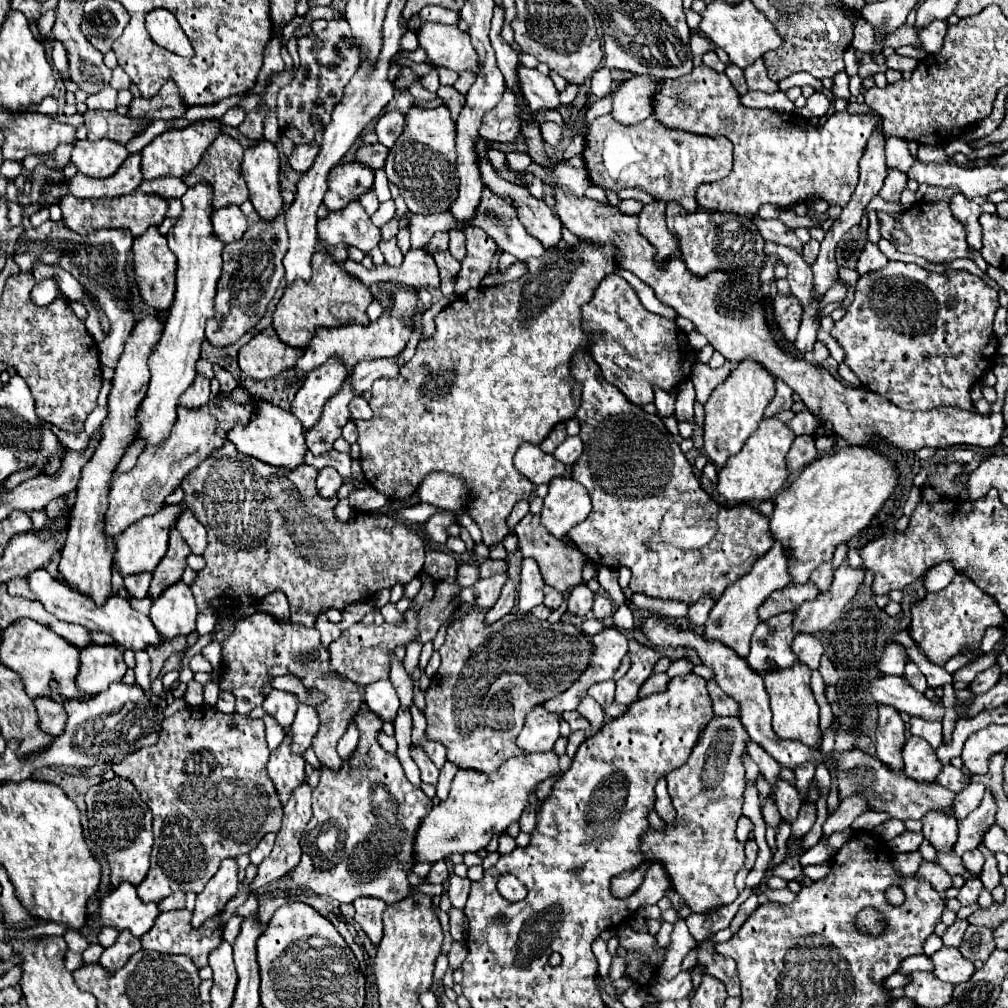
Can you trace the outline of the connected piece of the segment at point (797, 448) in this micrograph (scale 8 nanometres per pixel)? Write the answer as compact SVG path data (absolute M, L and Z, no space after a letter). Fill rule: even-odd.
M809 434L797 436L797 440L793 442L789 454L787 454L787 466L791 470L791 474L801 472L807 464L811 464L817 458L817 448L815 448L815 438Z

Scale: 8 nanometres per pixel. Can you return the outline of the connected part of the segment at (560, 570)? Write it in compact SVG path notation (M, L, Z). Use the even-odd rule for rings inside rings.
M527 514L525 518L521 518L519 524L515 526L515 534L517 534L517 538L519 538L519 546L521 546L519 550L521 550L523 558L533 558L533 560L539 564L539 568L541 568L541 572L543 572L543 578L545 578L545 582L547 582L551 588L559 590L561 594L567 594L567 592L571 592L575 586L583 584L581 570L583 570L585 556L583 556L577 548L569 548L569 546L565 546L559 538L551 536L551 534L541 526L539 516Z

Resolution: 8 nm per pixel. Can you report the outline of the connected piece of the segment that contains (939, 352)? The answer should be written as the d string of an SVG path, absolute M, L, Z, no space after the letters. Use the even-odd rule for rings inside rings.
M889 262L887 268L859 278L855 298L845 318L835 322L831 336L845 350L845 364L859 376L865 388L885 396L901 410L915 412L937 406L971 410L971 386L995 366L999 340L993 332L993 316L997 308L997 292L967 270L945 270L937 274L917 264Z

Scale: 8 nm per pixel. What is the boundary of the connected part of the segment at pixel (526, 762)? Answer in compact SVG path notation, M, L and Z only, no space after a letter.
M553 750L517 756L513 760L507 760L507 764L503 764L493 774L459 770L457 778L465 780L465 788L461 788L463 784L459 784L459 788L453 788L453 794L433 806L431 814L427 814L423 824L419 826L415 838L417 862L445 860L455 852L479 852L489 844L493 836L505 834L513 822L519 822L523 810L529 806L529 794L537 790L539 782L557 776L559 772L559 756Z

